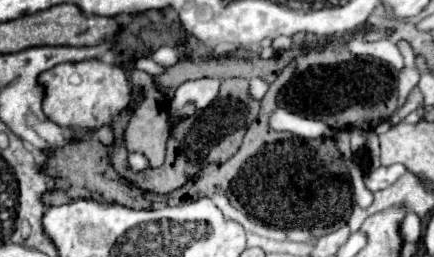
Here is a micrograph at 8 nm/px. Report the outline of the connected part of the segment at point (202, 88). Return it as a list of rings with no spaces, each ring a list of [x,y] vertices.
[[[202,78],[202,80],[186,82],[176,90],[174,100],[170,102],[170,108],[180,110],[186,102],[194,102],[198,110],[204,110],[218,96],[218,88],[220,88],[220,80],[216,78]]]

